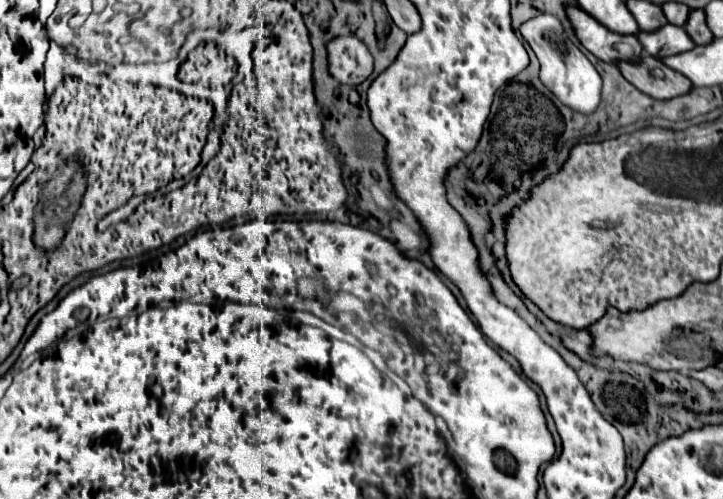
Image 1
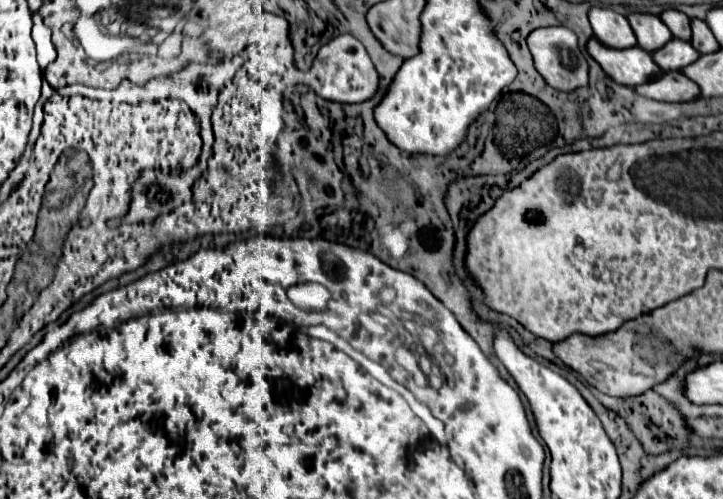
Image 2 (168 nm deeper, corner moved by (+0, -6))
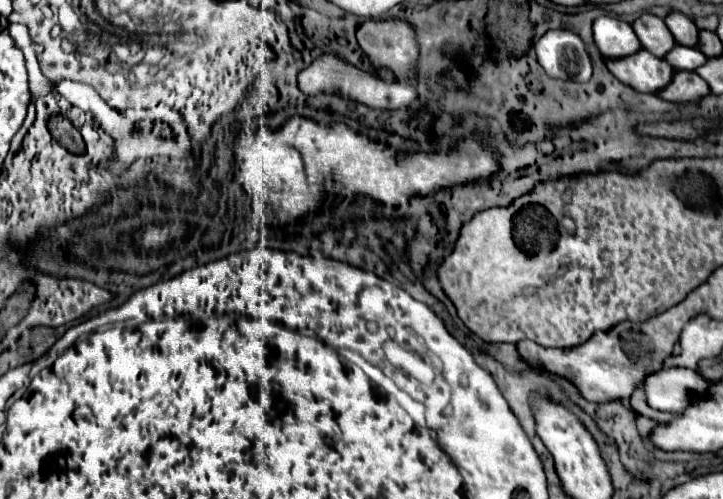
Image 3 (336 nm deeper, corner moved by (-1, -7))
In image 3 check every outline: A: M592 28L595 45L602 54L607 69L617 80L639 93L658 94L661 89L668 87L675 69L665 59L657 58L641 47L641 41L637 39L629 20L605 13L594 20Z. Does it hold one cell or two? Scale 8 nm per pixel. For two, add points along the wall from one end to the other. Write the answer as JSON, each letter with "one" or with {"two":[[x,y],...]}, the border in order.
{"A":{"two":[[641,49],[625,57],[604,59]]}}

